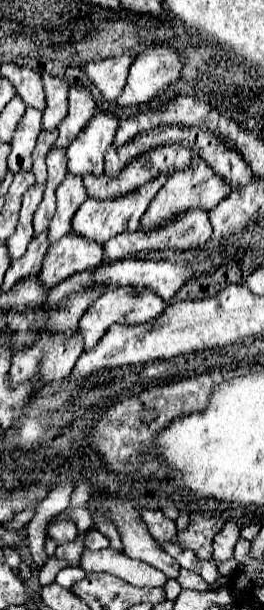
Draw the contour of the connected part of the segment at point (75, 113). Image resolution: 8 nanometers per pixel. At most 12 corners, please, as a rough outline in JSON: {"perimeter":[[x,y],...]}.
{"perimeter":[[70,87],[68,115],[58,125],[56,147],[64,149],[96,115],[82,87]]}

